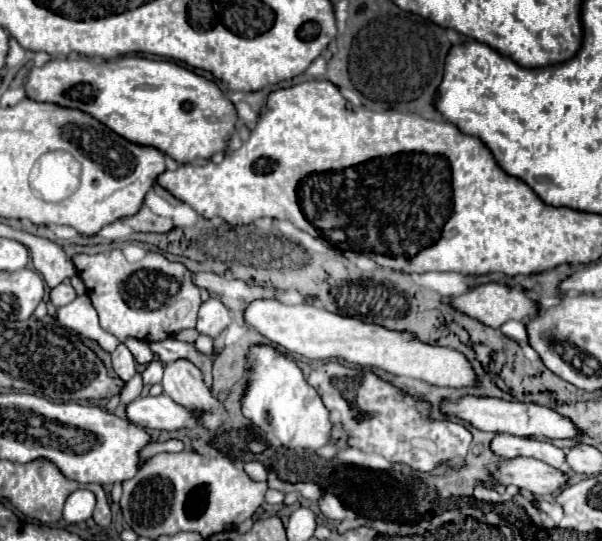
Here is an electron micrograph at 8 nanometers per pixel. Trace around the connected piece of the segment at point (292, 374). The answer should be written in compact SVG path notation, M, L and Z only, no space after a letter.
M256 345L250 349L248 375L250 381L248 393L242 399L242 411L260 431L274 433L286 449L294 451L316 451L320 447L336 443L328 409L322 405L316 389L308 385L294 361L278 355L270 345Z

